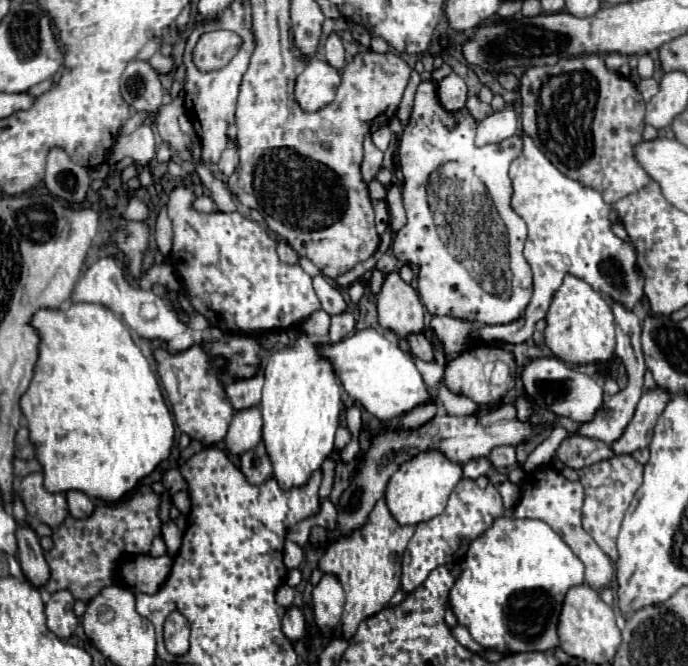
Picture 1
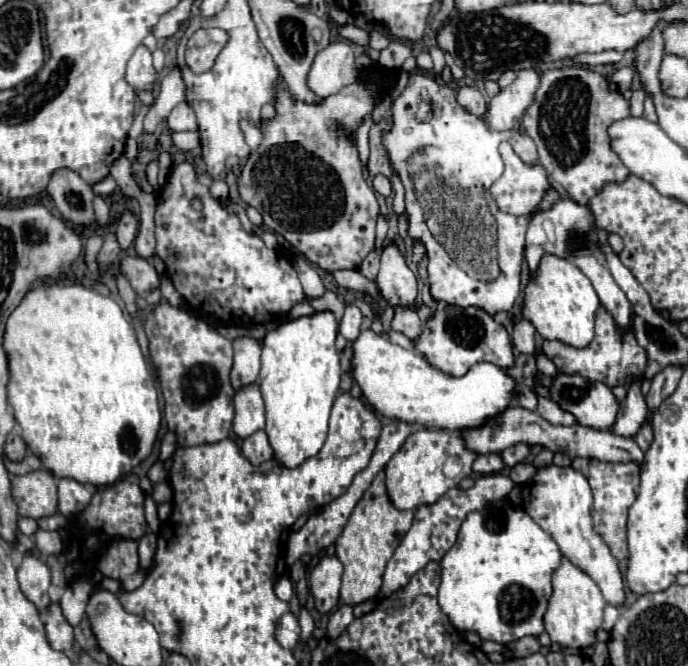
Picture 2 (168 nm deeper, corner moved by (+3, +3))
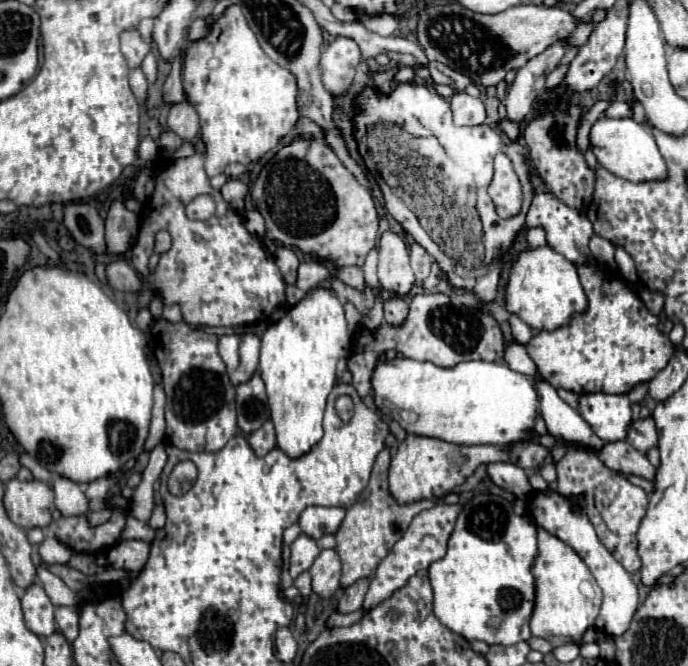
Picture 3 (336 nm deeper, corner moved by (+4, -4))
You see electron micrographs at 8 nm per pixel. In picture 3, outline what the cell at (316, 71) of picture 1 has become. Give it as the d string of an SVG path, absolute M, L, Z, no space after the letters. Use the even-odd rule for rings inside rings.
M337 36L321 56L325 86L335 94L345 94L353 82L359 60L361 60L359 46L351 38Z

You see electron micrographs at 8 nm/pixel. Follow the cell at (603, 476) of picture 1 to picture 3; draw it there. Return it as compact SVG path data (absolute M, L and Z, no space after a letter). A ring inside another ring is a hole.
M573 446L569 452L557 462L557 492L565 498L573 498L577 494L585 496L585 502L579 506L591 522L597 522L597 514L601 514L607 528L597 528L601 544L607 546L607 550L623 564L623 568L629 574L635 574L641 568L641 558L637 554L637 530L645 516L649 498L643 488L633 486L627 478L623 478L619 472L609 470L591 448Z

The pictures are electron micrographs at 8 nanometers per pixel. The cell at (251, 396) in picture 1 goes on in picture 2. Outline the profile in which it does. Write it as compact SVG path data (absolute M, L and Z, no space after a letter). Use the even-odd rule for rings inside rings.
M240 337L234 341L234 367L230 381L234 391L258 381L260 373L260 343L250 337Z

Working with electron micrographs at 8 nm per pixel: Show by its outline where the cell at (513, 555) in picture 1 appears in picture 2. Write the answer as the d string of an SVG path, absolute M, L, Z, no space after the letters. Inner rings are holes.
M506 499L504 501L498 501L498 503L490 503L484 511L478 511L478 513L470 513L466 517L466 521L462 523L460 527L460 533L458 533L458 541L454 543L454 547L442 557L440 561L440 567L442 567L442 583L440 583L440 589L438 589L438 605L440 609L450 617L452 625L456 625L456 629L460 631L474 631L480 635L480 639L488 641L496 641L496 643L512 643L514 639L522 639L522 637L538 637L542 631L544 631L544 613L548 609L548 599L552 595L552 573L560 567L560 561L562 561L562 553L556 545L556 541L552 539L550 533L546 533L526 511L522 509L516 509L512 507Z

